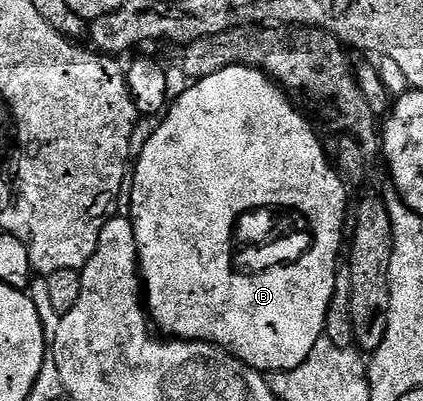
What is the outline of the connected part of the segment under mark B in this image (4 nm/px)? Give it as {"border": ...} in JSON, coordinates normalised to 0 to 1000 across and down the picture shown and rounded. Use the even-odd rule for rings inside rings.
{"border":[[[579,162],[534,167],[442,217],[447,222],[418,252],[414,244],[400,259],[376,304],[381,312],[362,327],[359,344],[340,362],[340,374],[333,382],[329,374],[317,401],[317,429],[307,441],[307,481],[312,471],[307,549],[322,589],[322,636],[331,643],[345,768],[366,818],[381,833],[397,830],[388,835],[400,843],[421,850],[494,850],[499,860],[520,860],[537,880],[560,890],[570,905],[626,935],[683,930],[728,900],[733,875],[742,875],[742,865],[768,838],[771,786],[794,723],[794,676],[809,651],[804,608],[811,601],[816,608],[818,601],[813,539],[820,531],[825,539],[827,531],[827,511],[823,521],[827,476],[790,419],[771,379],[768,354],[764,362],[754,337],[738,324],[740,304],[702,269],[683,234],[674,232],[643,195],[629,190],[622,172]],[[603,521],[626,521],[634,544],[626,551],[579,546],[565,566],[553,559],[558,531],[596,536]]]}

